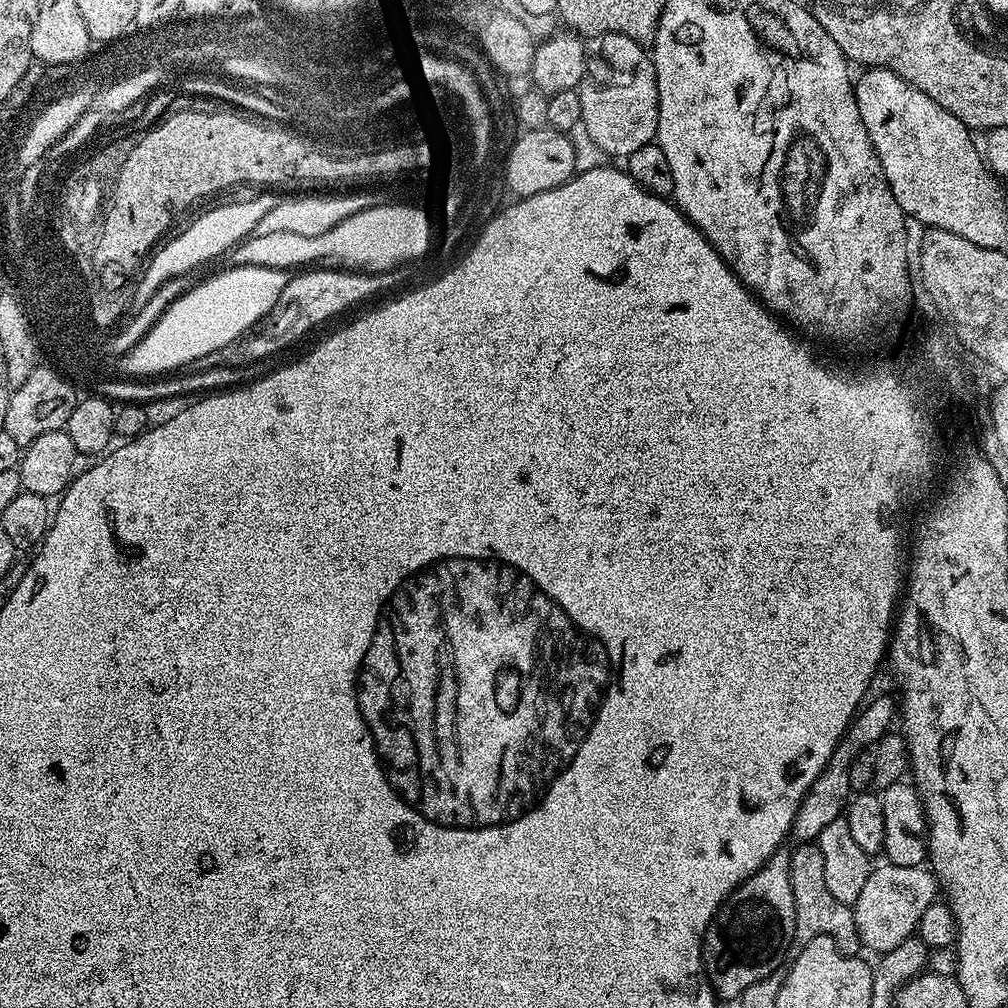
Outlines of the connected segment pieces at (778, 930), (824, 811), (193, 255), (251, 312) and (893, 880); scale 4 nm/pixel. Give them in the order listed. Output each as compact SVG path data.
M781 850L771 856L750 878L725 898L723 906L714 914L710 926L704 931L702 941L702 962L704 972L713 992L721 1001L739 1001L746 986L762 982L762 978L773 975L784 960L788 947L793 947L796 938L796 915L794 914L794 890L790 890L789 853Z
M876 696L871 700L872 697L856 713L852 723L848 726L848 731L844 733L843 738L840 739L840 744L834 750L830 762L824 767L822 774L818 774L814 786L810 786L810 790L802 798L800 809L796 812L791 830L791 835L797 836L795 838L797 841L815 841L820 832L826 830L826 826L830 826L830 822L841 819L846 808L846 801L854 792L850 782L850 768L863 753L860 752L863 748L871 749L876 741L889 735L891 728L888 727L891 726L892 720L894 724L898 716L897 701L893 697L891 700L888 696Z
M270 199L252 200L252 204L236 204L236 208L220 208L220 212L212 212L212 216L204 216L188 236L180 236L172 248L164 248L160 256L156 256L156 264L148 268L148 276L144 276L144 284L140 284L140 303L152 301L152 296L166 282L179 276L192 274L199 264L212 260L215 256L228 254L242 240L250 237L259 229L259 224L275 211Z
M225 267L225 272L204 280L200 285L189 287L184 295L179 296L174 303L159 313L158 319L152 324L148 333L139 342L133 345L128 355L122 358L118 368L121 373L145 373L149 378L159 377L161 374L172 374L188 362L202 358L212 351L225 349L230 344L235 344L249 330L257 325L268 315L282 290L290 279L289 273L283 268L254 268L254 267Z
M887 862L881 864L881 868L873 867L869 871L866 886L862 886L862 894L858 894L858 902L851 905L861 945L875 954L902 946L902 942L906 942L919 929L926 906L938 900L936 877L927 867L911 868Z

